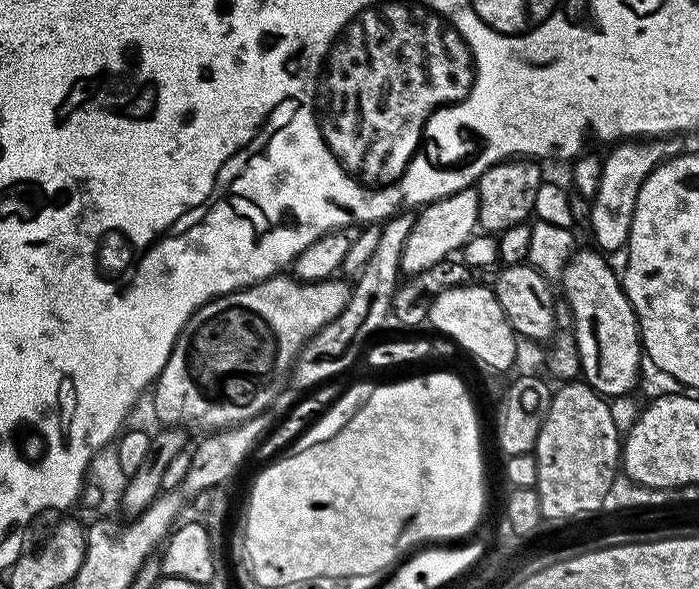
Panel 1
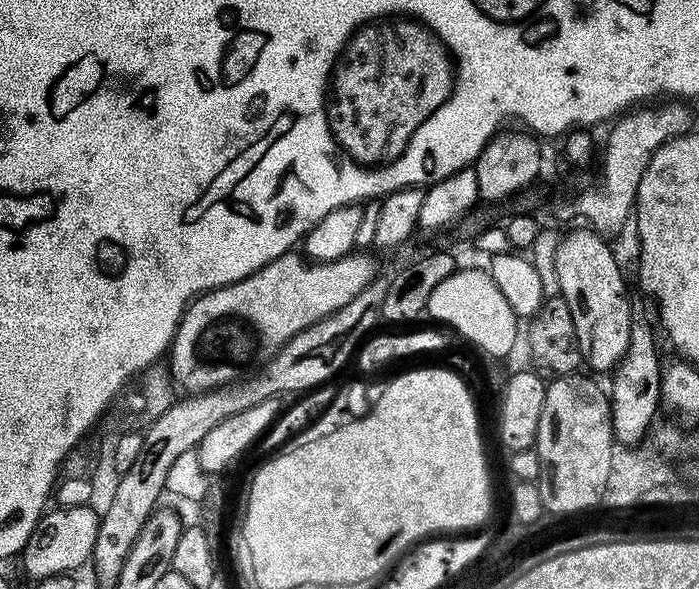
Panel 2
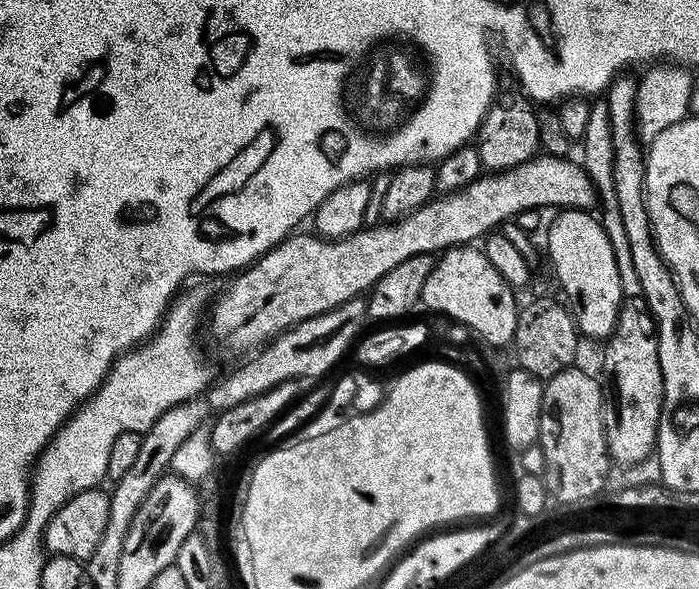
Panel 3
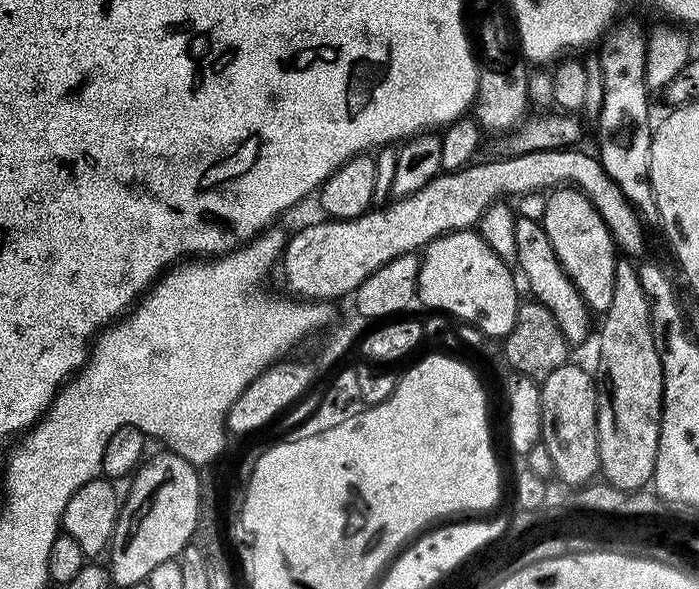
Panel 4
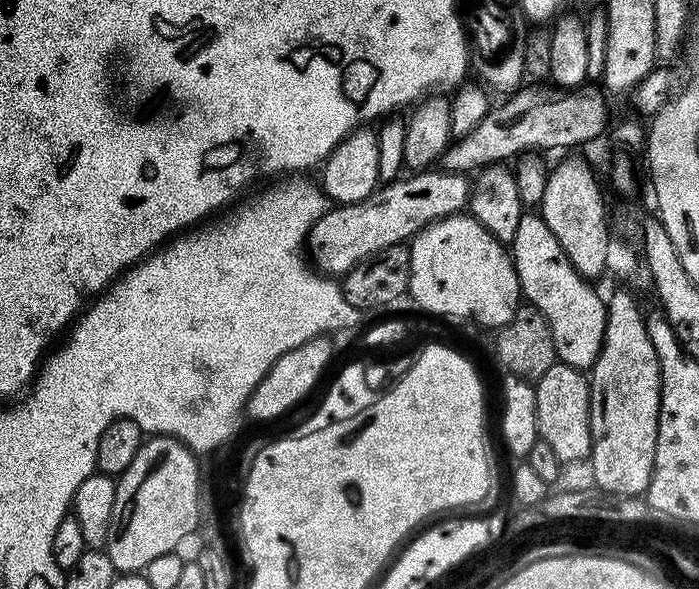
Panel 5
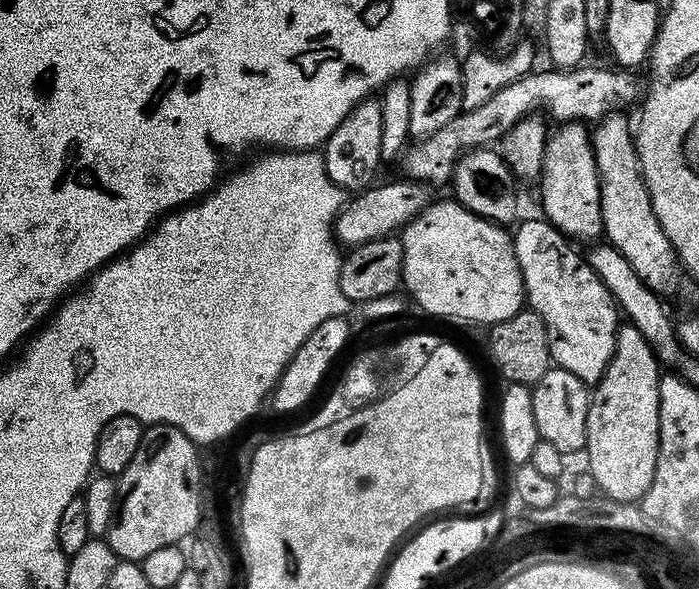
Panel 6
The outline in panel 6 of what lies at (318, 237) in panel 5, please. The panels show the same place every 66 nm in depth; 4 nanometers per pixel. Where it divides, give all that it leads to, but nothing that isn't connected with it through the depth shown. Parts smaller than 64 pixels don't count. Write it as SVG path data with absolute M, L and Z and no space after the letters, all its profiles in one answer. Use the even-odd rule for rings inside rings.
M399 179L390 184L377 183L366 187L345 203L334 221L334 236L341 245L355 246L374 238L393 235L432 203L434 193L429 185L421 184L419 180Z

